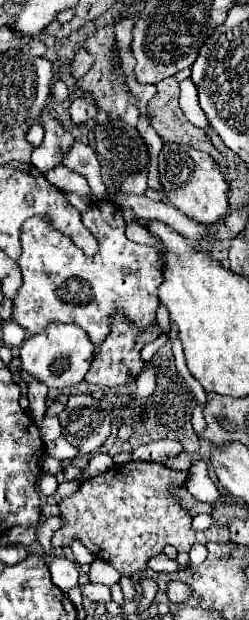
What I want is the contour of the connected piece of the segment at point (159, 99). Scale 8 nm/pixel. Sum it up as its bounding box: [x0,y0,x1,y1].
[148,77,224,165]

